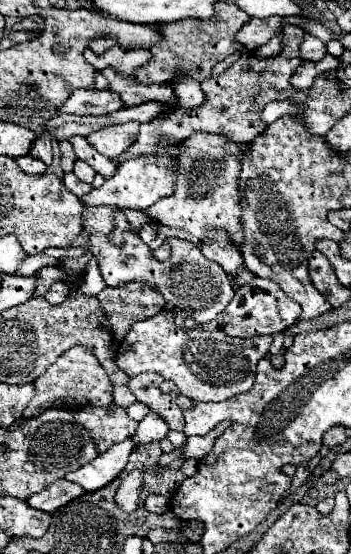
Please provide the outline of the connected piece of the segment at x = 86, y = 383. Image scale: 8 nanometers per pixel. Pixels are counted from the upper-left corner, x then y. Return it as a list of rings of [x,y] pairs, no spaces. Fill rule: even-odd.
[[[76,345],[76,347],[68,349],[64,355],[60,355],[56,359],[56,363],[52,363],[46,369],[46,373],[42,373],[34,381],[34,387],[36,387],[36,397],[26,405],[26,411],[24,411],[26,419],[36,417],[42,411],[42,405],[48,401],[76,401],[76,409],[100,407],[100,405],[112,403],[112,383],[110,383],[106,371],[98,363],[98,359],[82,345]]]

